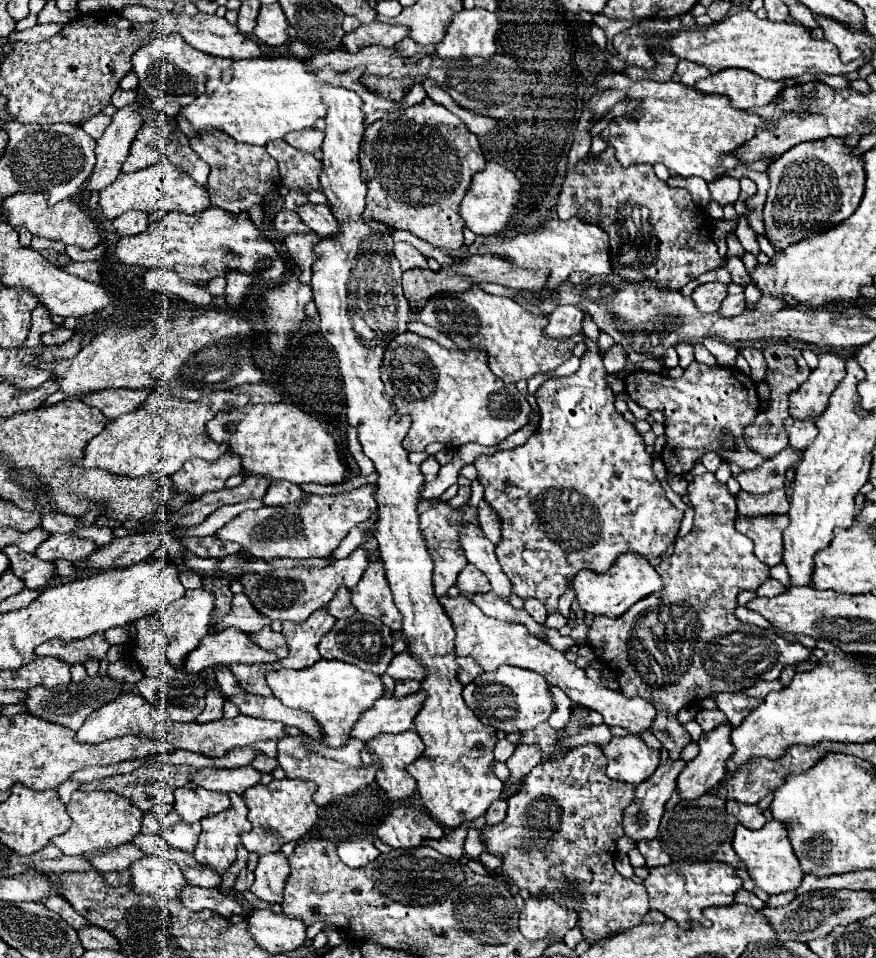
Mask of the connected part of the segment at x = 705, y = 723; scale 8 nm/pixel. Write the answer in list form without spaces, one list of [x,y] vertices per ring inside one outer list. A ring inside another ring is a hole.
[[[714,708],[714,710],[700,710],[694,720],[702,726],[704,732],[710,732],[712,728],[718,728],[720,724],[724,724],[726,716],[724,716],[724,712],[720,712],[720,710]]]

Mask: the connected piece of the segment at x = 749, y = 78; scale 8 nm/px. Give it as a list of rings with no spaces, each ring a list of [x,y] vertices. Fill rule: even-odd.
[[[726,68],[724,72],[716,72],[704,80],[698,80],[694,84],[694,90],[704,94],[728,96],[732,100],[732,106],[748,110],[754,106],[776,102],[778,96],[792,86],[798,86],[794,78],[764,80],[754,72],[746,72],[742,68]]]

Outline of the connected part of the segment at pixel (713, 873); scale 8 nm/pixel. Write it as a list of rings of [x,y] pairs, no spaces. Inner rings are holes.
[[[674,862],[668,866],[650,868],[650,876],[644,880],[644,886],[648,890],[652,910],[660,910],[682,928],[690,928],[704,908],[730,906],[734,902],[734,894],[742,888],[742,880],[734,868],[724,862]]]

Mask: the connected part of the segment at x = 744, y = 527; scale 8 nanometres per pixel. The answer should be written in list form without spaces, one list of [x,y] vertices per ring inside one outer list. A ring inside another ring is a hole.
[[[758,516],[758,520],[736,520],[736,530],[754,542],[754,554],[768,566],[782,562],[782,530],[788,516]]]

